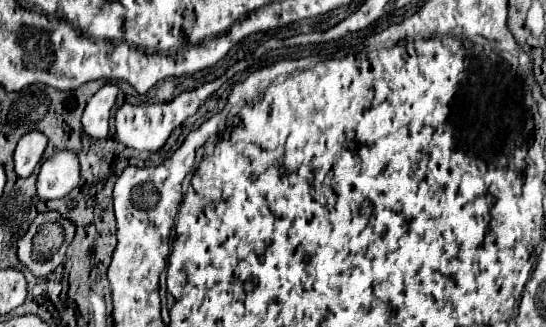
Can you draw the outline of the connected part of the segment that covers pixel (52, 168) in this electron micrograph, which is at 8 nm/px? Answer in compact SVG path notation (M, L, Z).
M62 150L46 160L36 180L36 194L42 202L64 198L78 186L78 154Z

